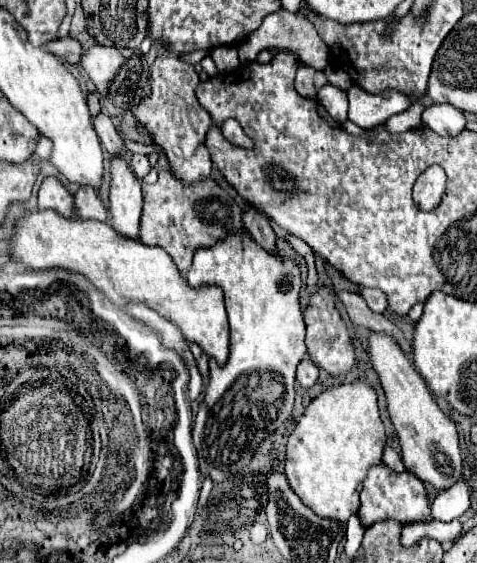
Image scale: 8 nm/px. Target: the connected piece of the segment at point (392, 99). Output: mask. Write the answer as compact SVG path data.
M356 84L350 86L348 100L350 100L348 120L362 126L362 128L380 126L392 114L406 110L406 96L404 94L398 94L398 92L370 94Z

